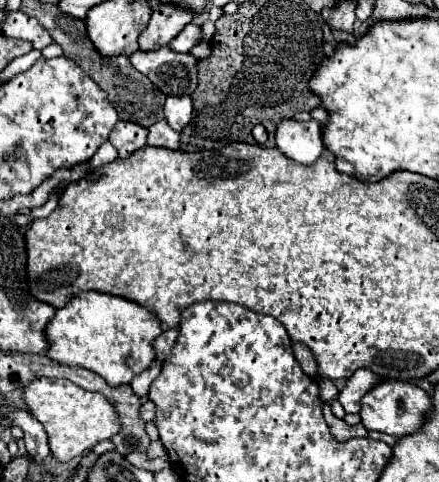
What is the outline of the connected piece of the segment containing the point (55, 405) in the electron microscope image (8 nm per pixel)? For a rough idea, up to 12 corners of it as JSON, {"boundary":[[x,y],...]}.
{"boundary":[[67,379],[25,387],[57,461],[83,457],[119,433],[101,393]]}

